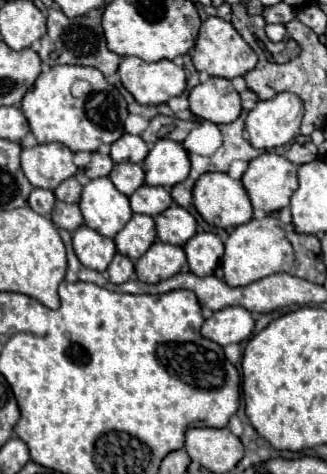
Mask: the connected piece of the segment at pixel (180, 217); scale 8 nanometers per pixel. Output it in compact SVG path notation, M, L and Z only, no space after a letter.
M173 204L163 214L159 214L155 218L155 224L157 224L157 238L161 242L177 246L183 246L197 232L195 218L177 204Z

